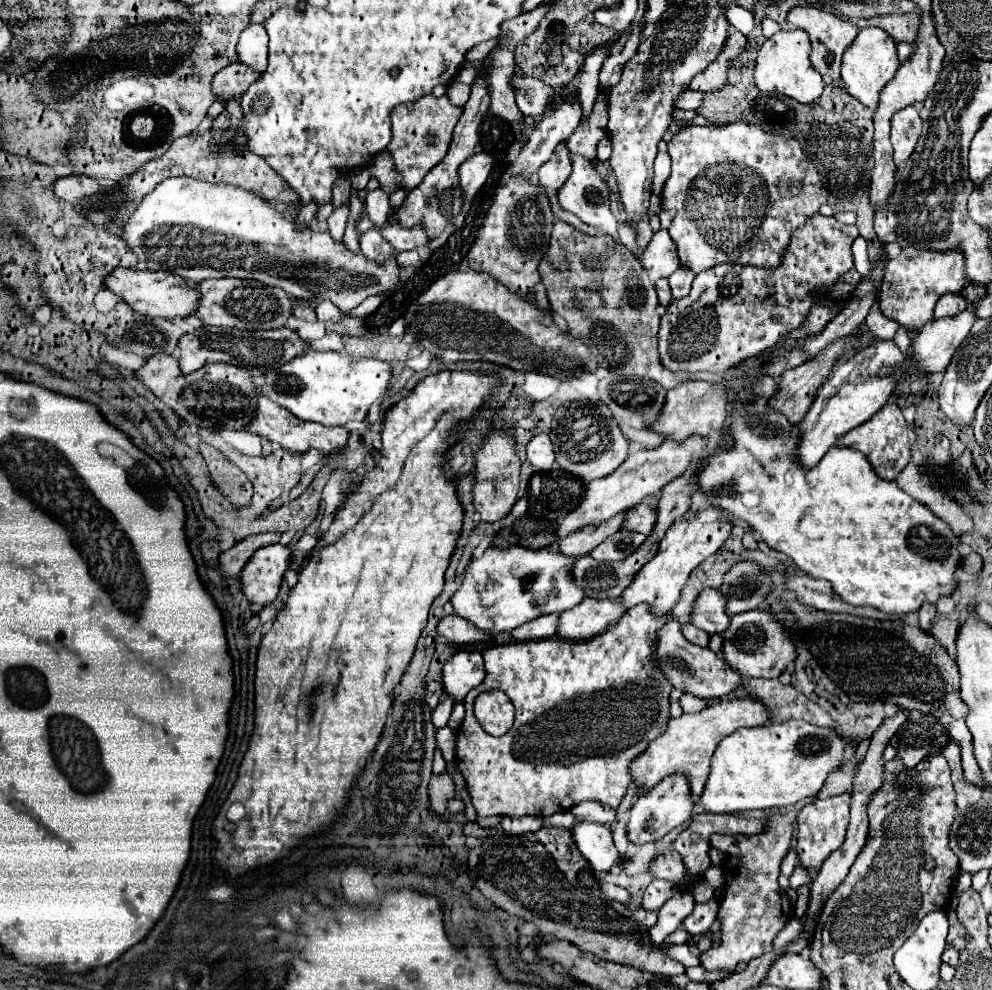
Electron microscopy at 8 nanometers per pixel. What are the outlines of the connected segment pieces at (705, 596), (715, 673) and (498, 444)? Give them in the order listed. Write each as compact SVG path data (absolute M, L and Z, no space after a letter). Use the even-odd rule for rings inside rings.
M705 588L695 604L693 604L693 626L699 630L705 630L707 634L723 634L725 628L729 628L731 616L725 612L725 596L721 590Z
M671 620L669 624L665 624L659 632L659 644L657 644L657 662L663 668L667 680L675 686L681 688L685 692L691 692L699 698L707 698L707 700L717 700L723 698L731 692L735 692L741 686L741 676L737 670L729 668L729 664L725 664L723 658L719 658L715 652L711 652L709 648L701 648L701 646L693 646L689 644L679 628L677 620Z
M495 430L485 438L483 450L475 454L475 486L473 486L473 506L475 512L481 516L483 522L497 522L503 516L507 516L517 500L519 492L519 470L521 470L521 460L515 454L515 438L507 430Z

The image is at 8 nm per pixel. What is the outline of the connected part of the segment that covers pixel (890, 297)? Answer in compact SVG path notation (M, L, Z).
M903 248L897 258L889 258L887 274L881 286L881 310L891 320L899 322L907 330L919 330L927 322L933 322L935 302L945 292L959 292L969 280L965 278L965 262L959 250L933 252Z

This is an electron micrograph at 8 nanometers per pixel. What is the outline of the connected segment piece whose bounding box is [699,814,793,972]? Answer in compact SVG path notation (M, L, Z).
M783 814L769 816L769 832L757 836L725 836L713 834L711 844L729 854L723 862L725 872L725 896L719 904L721 926L721 944L703 952L701 966L705 970L725 970L733 972L739 962L749 962L753 956L769 952L773 938L793 916L793 904L785 890L779 888L777 878L781 874L781 860L791 850L793 826L785 822Z

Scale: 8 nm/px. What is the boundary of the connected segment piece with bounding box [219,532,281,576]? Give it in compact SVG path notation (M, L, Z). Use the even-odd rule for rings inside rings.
M263 532L247 536L245 540L237 542L233 548L225 550L219 556L221 570L229 576L239 576L239 572L243 570L243 566L247 564L247 560L253 556L255 550L259 550L265 544L277 544L277 540L281 540L281 532Z

